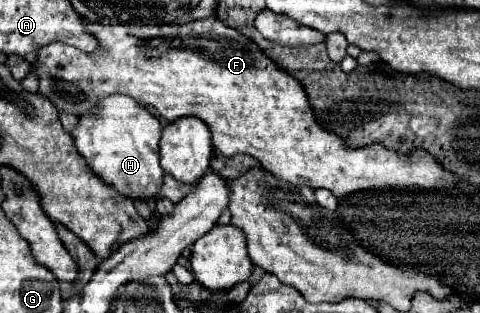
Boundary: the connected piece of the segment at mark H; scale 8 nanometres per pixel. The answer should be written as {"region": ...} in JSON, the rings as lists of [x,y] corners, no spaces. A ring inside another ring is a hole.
{"region":[[[109,96],[103,98],[95,112],[81,116],[79,126],[73,130],[73,140],[77,150],[85,156],[89,166],[93,166],[93,172],[97,172],[105,182],[113,184],[115,190],[129,198],[157,198],[163,170],[159,166],[159,136],[161,136],[161,124],[155,116],[151,116],[143,106],[137,102],[131,102],[129,96]]]}

